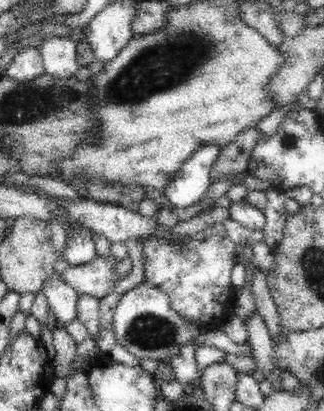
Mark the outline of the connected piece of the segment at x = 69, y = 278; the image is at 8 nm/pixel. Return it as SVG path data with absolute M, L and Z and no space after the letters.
M96 255L92 261L84 265L69 266L59 271L65 284L79 295L92 295L100 301L122 280L117 279L115 273L115 267L120 266L120 262L111 255Z

